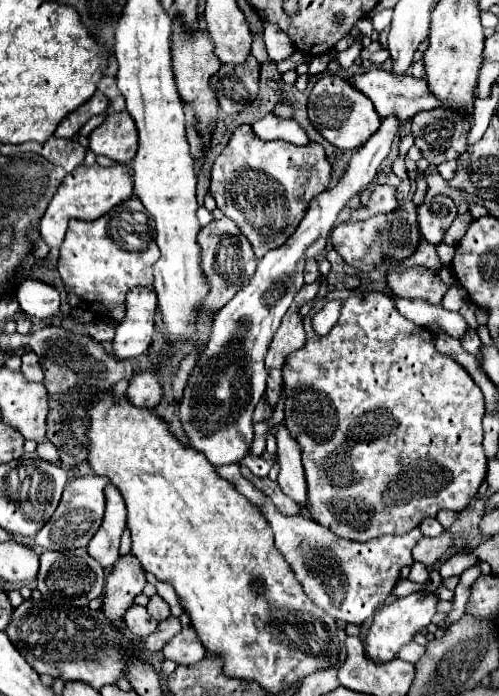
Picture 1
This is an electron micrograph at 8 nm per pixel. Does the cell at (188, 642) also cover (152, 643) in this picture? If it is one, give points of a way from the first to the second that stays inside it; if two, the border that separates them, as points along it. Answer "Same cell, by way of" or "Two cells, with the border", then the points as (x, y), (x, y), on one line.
Two cells, with the border (162, 651), (163, 646), (173, 636), (176, 636), (182, 628)

